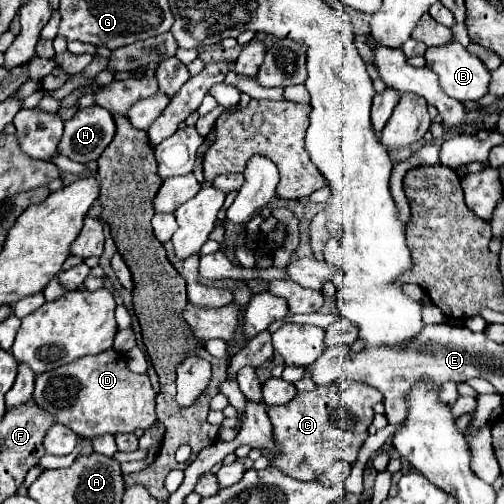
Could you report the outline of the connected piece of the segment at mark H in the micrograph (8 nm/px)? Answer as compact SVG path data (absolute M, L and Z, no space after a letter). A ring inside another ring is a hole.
M92 105L80 109L72 119L64 121L60 153L86 165L90 173L96 173L96 159L100 157L100 151L104 151L114 139L114 133L114 119L104 107Z

